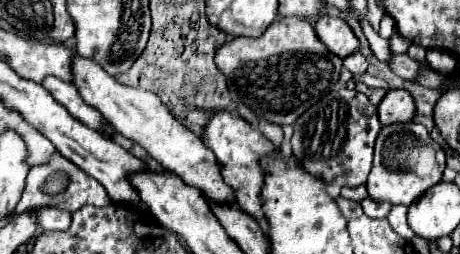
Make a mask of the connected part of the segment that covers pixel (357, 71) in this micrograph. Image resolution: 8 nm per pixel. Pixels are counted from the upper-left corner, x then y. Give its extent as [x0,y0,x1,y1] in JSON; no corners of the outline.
[344,51,366,75]

